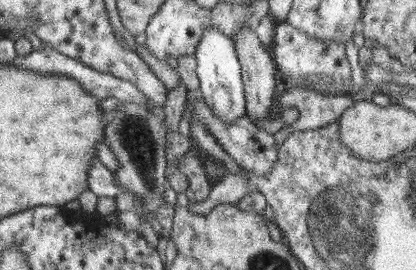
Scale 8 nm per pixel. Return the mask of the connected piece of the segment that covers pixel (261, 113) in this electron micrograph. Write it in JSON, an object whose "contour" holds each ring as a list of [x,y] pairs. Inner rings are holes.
{"contour":[[[244,26],[235,33],[233,44],[241,65],[247,117],[252,122],[252,125],[256,126],[257,120],[265,120],[270,115],[272,98],[274,97],[274,91],[276,91],[276,77],[274,77],[274,74],[277,72],[276,65],[272,54],[265,48],[257,33],[250,26]]]}

